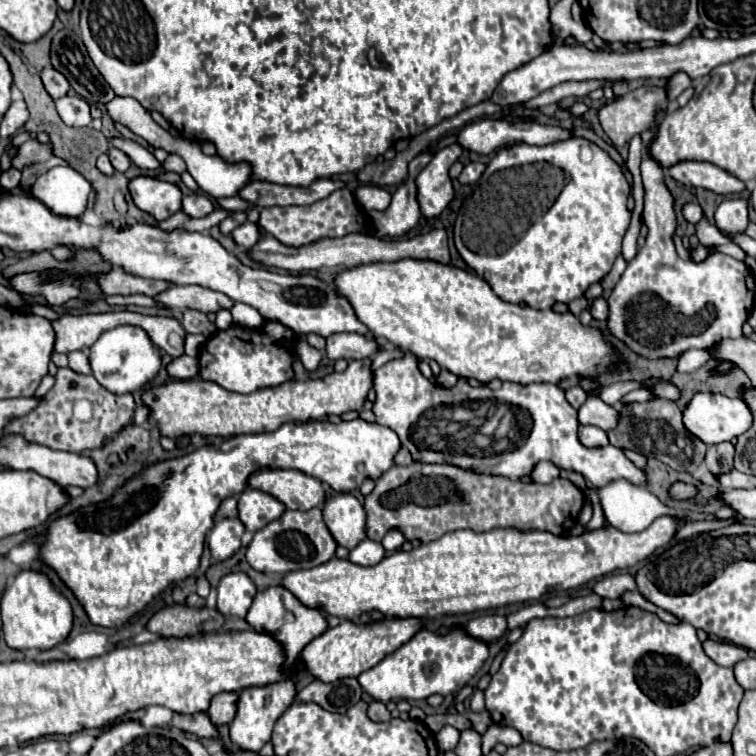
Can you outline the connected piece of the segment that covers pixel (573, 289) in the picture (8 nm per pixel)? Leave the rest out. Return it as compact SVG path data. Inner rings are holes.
M570 138L564 142L556 142L556 144L548 144L548 146L530 146L530 144L512 144L512 146L504 146L496 152L496 156L490 160L490 164L486 166L484 174L480 176L480 180L474 184L472 194L466 198L464 206L462 206L462 216L458 216L458 224L454 226L454 244L458 254L462 256L462 260L480 276L484 278L490 288L494 290L494 294L506 302L526 302L530 308L536 310L548 310L552 308L554 302L572 302L574 298L584 296L586 288L594 282L600 282L612 268L614 260L620 254L620 246L622 246L622 238L630 226L630 216L632 212L626 208L626 198L630 194L630 184L626 182L626 176L622 174L618 162L600 146L584 140L584 138Z

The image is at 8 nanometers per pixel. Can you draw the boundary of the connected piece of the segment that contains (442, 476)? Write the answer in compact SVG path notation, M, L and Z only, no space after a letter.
M414 462L410 466L392 466L376 480L376 488L370 496L366 496L366 534L370 540L380 542L390 528L396 528L404 534L406 540L422 540L432 542L446 532L470 528L474 532L488 532L492 528L518 528L518 530L548 530L552 534L568 532L576 522L578 514L584 506L584 494L570 480L556 478L550 484L534 484L534 482L512 482L504 476L480 474L474 470L464 470L452 464L426 464Z

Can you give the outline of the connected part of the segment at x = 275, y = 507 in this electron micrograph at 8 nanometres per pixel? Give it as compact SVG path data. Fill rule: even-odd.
M246 488L238 498L238 518L250 532L256 532L268 522L280 518L284 510L286 506L282 502L260 490Z

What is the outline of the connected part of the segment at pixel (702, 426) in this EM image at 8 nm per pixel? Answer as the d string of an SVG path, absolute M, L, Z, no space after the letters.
M694 394L682 410L684 426L690 434L700 438L704 444L718 444L744 434L752 424L752 412L740 398L728 398L722 394Z

